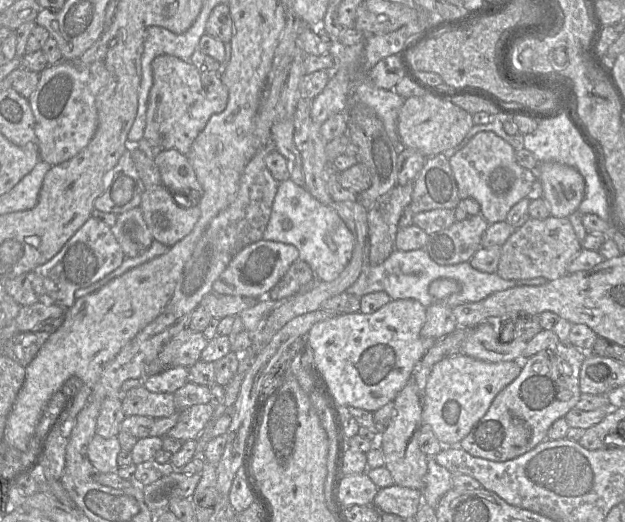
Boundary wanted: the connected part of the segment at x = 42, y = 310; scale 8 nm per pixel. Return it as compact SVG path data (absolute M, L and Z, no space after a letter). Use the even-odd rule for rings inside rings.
M40 302L31 306L22 306L16 318L16 326L19 332L47 331L49 334L55 332L64 322L66 310L57 305L45 305ZM63 316L63 321L57 325L50 325L53 319Z

